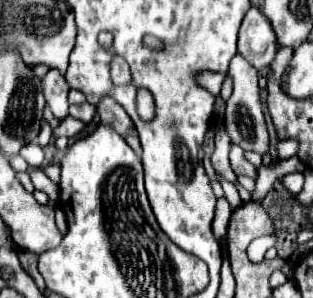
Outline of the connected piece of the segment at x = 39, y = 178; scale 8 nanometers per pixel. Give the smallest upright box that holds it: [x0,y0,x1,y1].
[30,168,58,202]

